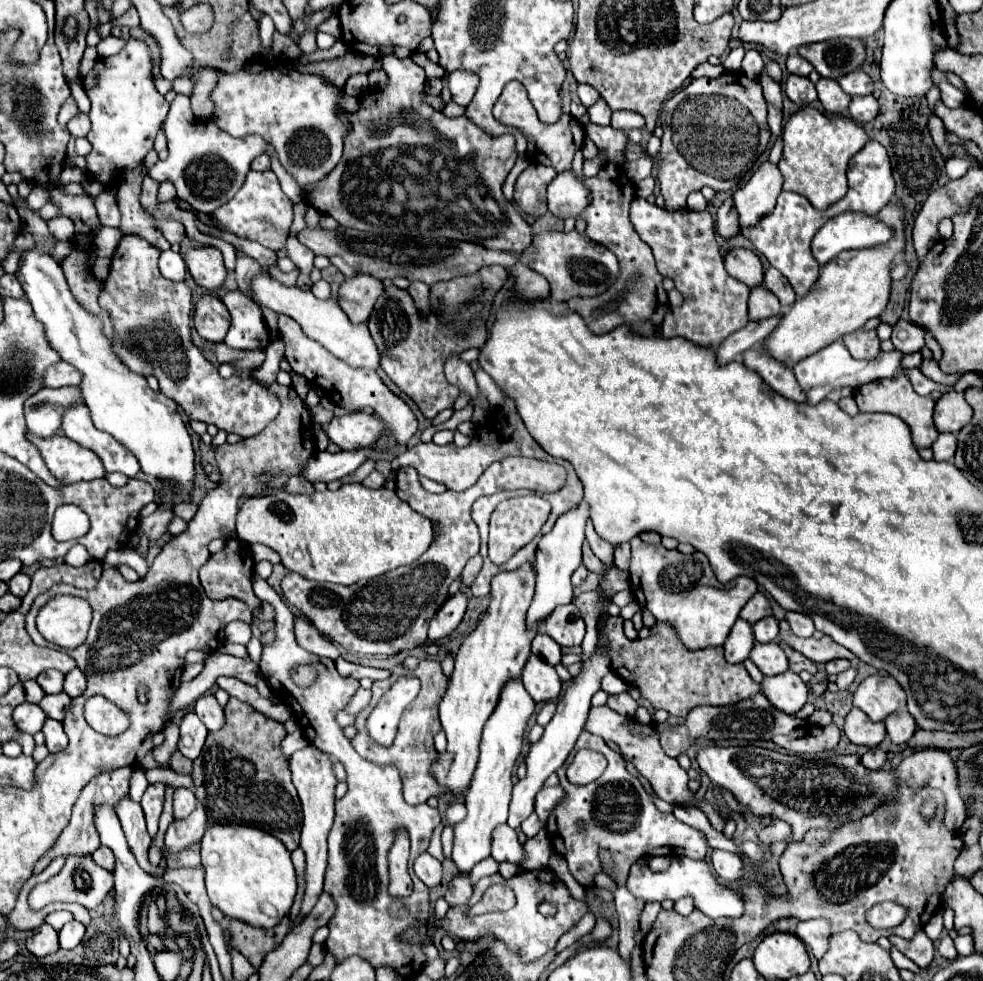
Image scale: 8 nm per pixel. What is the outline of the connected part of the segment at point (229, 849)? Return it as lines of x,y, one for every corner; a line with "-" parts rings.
211,826
201,840
201,862
209,900
227,918
245,920
245,924
253,924
253,928
275,928
291,912
297,894
297,872
291,862
291,852
271,834
249,826

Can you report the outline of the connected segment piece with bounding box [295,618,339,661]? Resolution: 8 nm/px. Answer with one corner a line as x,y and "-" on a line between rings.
297,618
297,642
311,654
325,656
335,661
339,658
339,650
333,642
323,638
311,624
307,624
303,618

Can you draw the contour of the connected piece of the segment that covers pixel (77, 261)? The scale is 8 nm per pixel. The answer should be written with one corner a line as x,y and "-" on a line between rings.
73,252
73,258
67,258
61,266
63,266
63,272
65,272
65,278
67,278
67,284
75,296
75,300
87,310
87,312
93,312
95,316
101,318
103,322
103,332
107,338
113,338
113,324
111,324
111,318
109,314
97,304
97,296
99,296
99,290
101,290
101,282
99,280
89,280
85,278
85,274
81,272
81,266
83,266
83,260
87,258
87,252

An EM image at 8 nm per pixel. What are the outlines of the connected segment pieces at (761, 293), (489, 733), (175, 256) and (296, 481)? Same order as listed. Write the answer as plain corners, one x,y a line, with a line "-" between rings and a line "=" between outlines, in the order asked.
757,286
757,288
751,290
751,296
749,296
749,318
753,322
777,316
779,312
781,312
781,304
767,288
=
511,680
505,684
499,704
491,718
485,724
483,740
481,740
481,754
477,762
477,770
473,774
471,786
465,794
465,806
467,816
459,824
453,826
455,838
453,838
453,864
457,866
459,874
469,874
471,868
481,862
483,858
491,856
491,842
493,842
493,830
507,822
507,808
511,798
511,770
513,764
521,752
523,744
523,732
529,716
535,710
535,700
527,694
521,680
=
173,250
161,252
159,270
161,270
161,274
165,278
169,278
173,282
183,282
185,280
185,274
187,274
187,266
185,266
181,254
179,252
173,252
=
293,474
289,478
289,482
285,484
285,490
291,494
311,494
313,492
313,484
309,484
309,480
303,480
303,476

